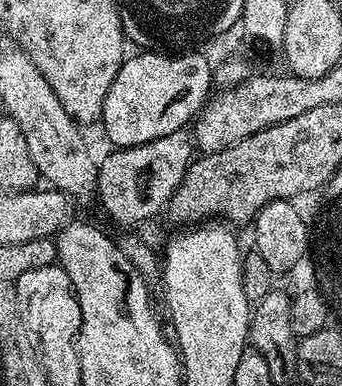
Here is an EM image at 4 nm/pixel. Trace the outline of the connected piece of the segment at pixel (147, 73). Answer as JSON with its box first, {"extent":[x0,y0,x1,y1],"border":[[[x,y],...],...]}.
{"extent":[102,52,214,147],"border":[[[140,52],[137,58],[125,57],[118,76],[114,76],[114,84],[110,84],[110,92],[106,92],[102,115],[104,134],[113,142],[113,147],[137,146],[158,140],[170,132],[185,129],[199,115],[209,101],[208,89],[214,86],[214,66],[203,53],[188,53],[192,52],[177,53],[177,58],[171,58],[168,52]]]}

